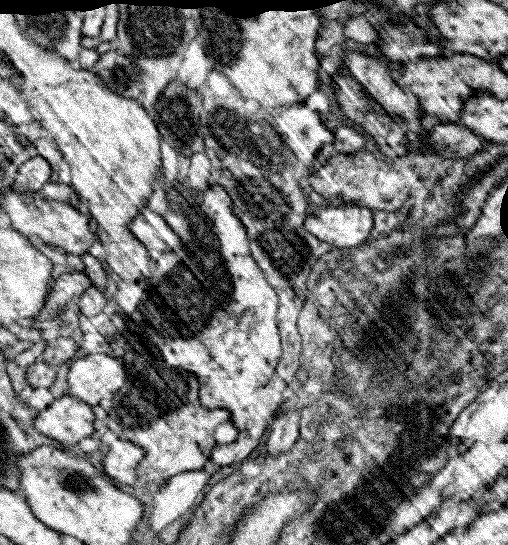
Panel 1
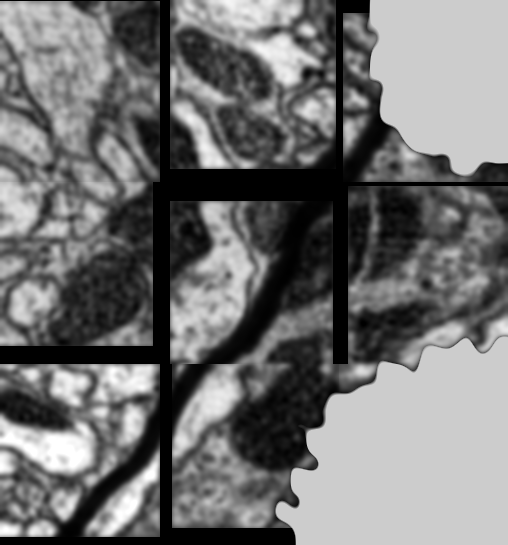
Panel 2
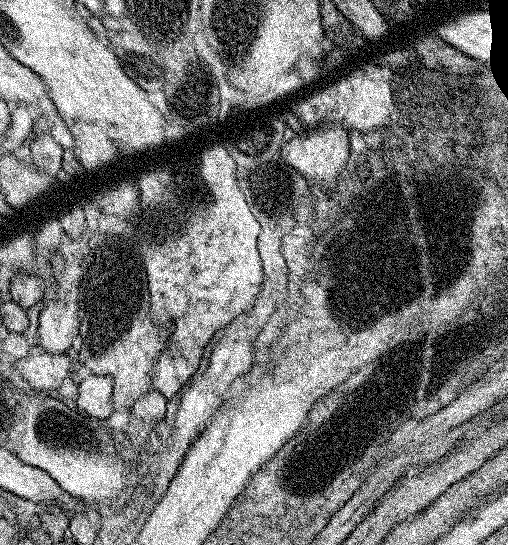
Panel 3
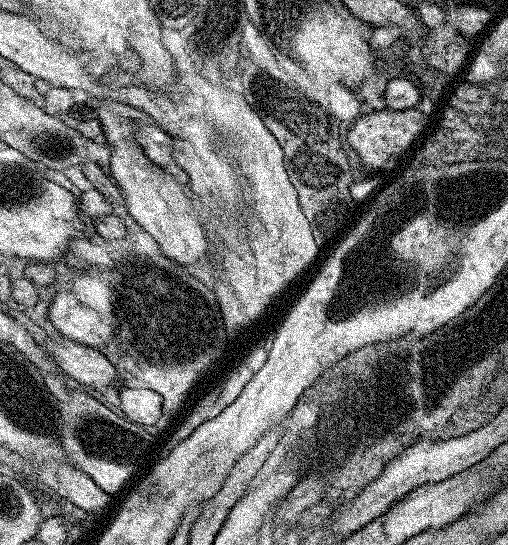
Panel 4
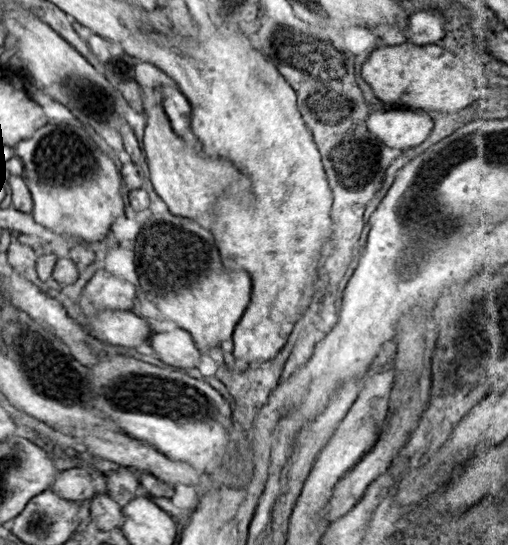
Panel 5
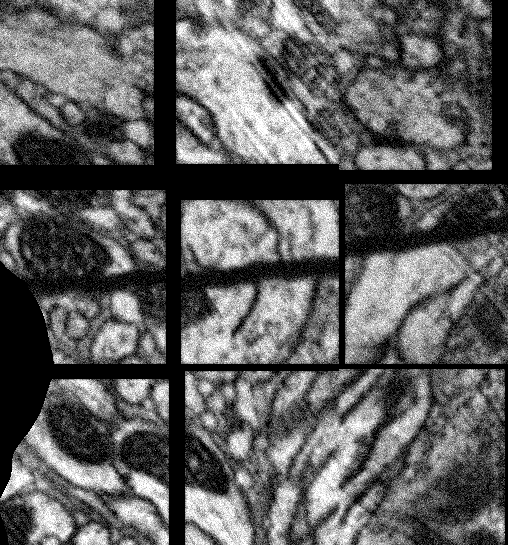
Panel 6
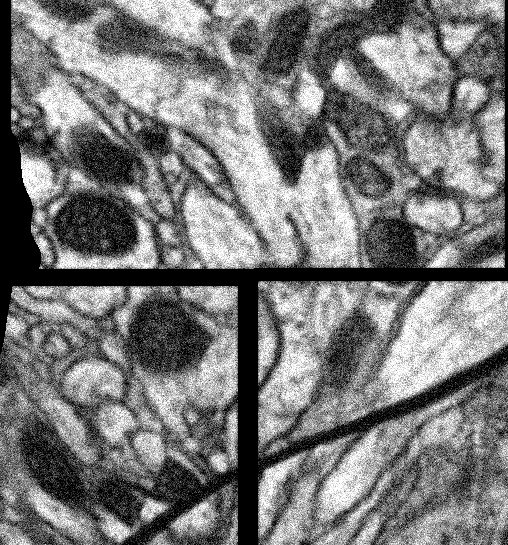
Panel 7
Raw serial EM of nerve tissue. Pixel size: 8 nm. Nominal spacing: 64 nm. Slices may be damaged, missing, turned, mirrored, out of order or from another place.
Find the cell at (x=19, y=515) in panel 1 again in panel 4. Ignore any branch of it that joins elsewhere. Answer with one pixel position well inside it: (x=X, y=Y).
(x=80, y=490)

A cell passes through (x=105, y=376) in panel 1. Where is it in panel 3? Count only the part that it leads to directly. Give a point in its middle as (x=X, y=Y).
(x=60, y=326)

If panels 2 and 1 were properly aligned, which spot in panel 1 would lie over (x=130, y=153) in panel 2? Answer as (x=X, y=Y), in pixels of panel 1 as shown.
(x=160, y=218)

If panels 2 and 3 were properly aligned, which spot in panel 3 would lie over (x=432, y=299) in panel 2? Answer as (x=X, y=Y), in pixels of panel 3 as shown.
(x=479, y=325)

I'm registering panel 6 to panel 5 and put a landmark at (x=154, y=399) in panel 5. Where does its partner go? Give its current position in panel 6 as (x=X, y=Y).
(x=152, y=458)

